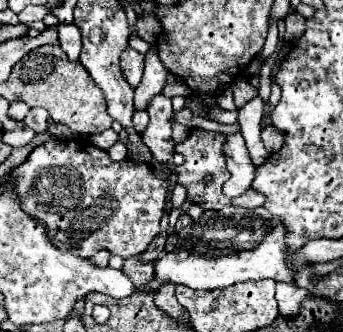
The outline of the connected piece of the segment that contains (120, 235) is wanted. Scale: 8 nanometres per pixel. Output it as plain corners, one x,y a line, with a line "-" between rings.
49,140
37,146
29,158
13,170
13,176
19,182
17,194
21,198
23,210
49,228
51,240
61,250
73,250
83,258
91,258
95,252
107,248
111,254
129,258
145,252
145,248
161,230
159,220
165,212
169,182
153,176
149,164
133,164
129,158
113,162
105,150
91,146
89,142

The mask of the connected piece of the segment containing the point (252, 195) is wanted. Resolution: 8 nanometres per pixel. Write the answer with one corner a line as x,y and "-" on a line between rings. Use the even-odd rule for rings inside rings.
191,130
189,138
181,144
175,146
175,152
185,156
185,164
177,166
177,182
187,186
187,200
199,204
204,211
207,210
222,210
223,206
227,204
235,204
235,206
243,206
243,208
257,208
263,206
265,196
261,196
259,192
253,192
253,188
249,188
245,192
245,200
231,200
227,196
223,196
221,186
225,180
229,180
229,170
227,170
226,156
223,152
223,145
225,143
225,136
217,136
213,132
205,132
205,130
-
205,178
211,180
205,180

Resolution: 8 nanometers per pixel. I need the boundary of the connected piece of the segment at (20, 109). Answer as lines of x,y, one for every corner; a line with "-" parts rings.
11,102
11,106
9,106
9,116
13,120
23,120
27,116
27,112
29,112
29,106
25,102

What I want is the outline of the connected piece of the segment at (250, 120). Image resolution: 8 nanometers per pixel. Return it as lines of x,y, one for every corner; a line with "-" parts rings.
252,98
251,102
239,110
239,124
243,134
259,134
259,122
262,122
265,103
263,100

